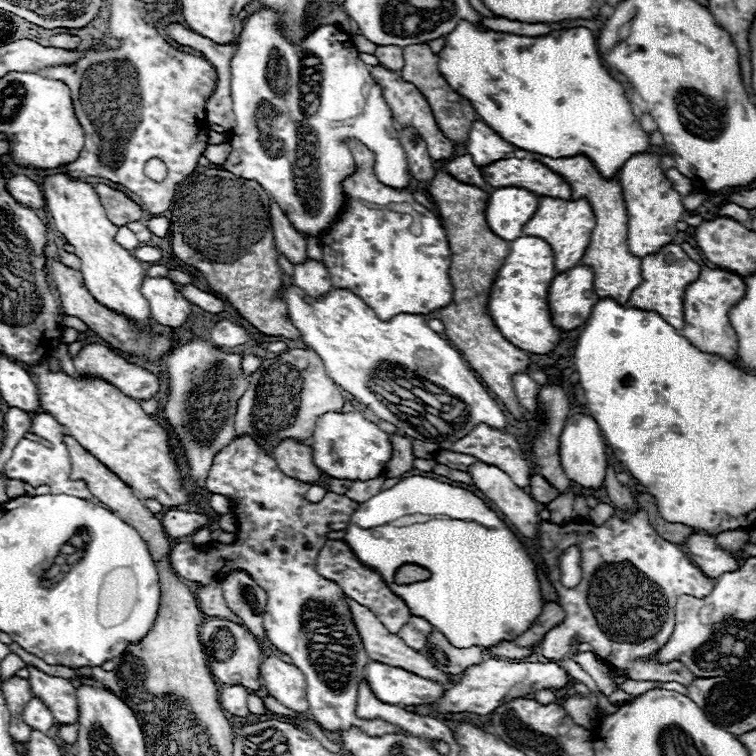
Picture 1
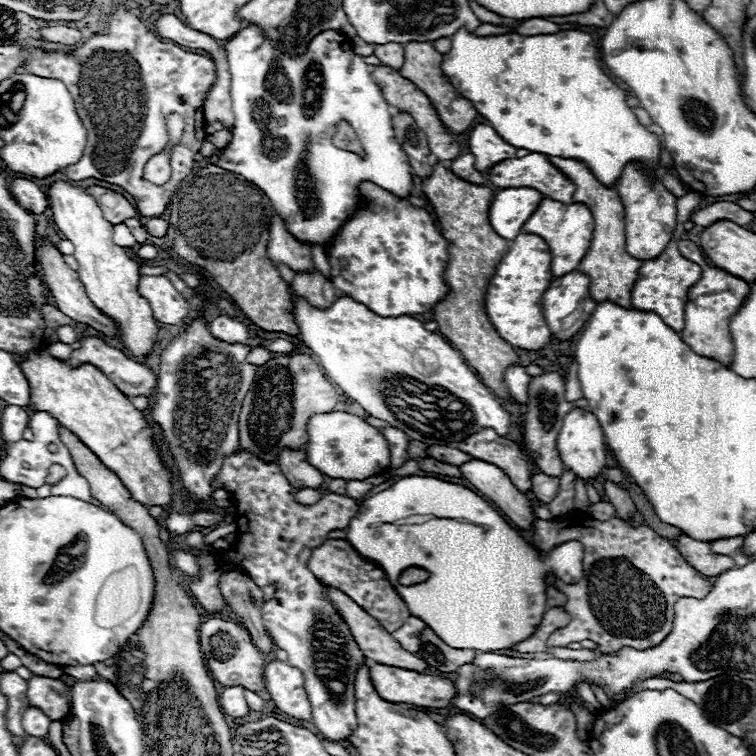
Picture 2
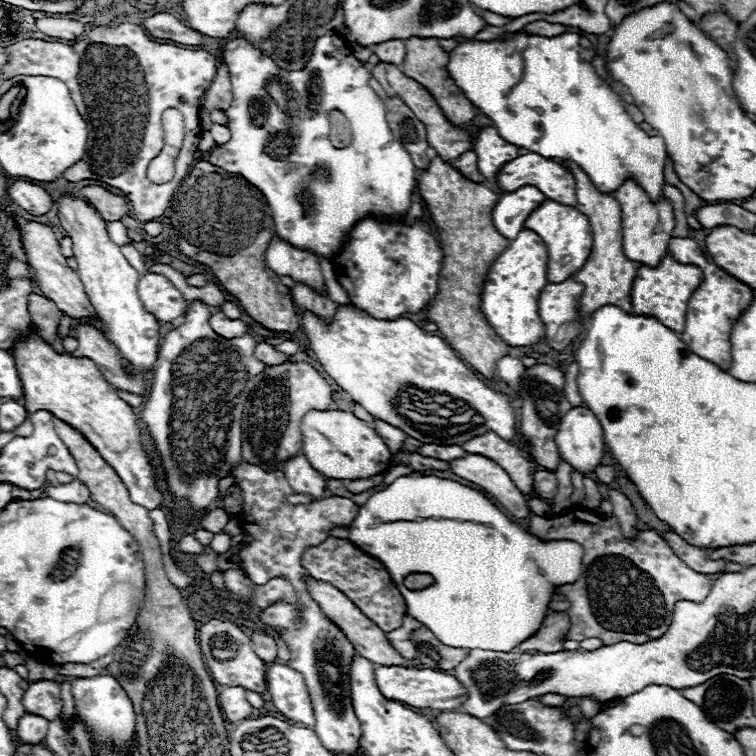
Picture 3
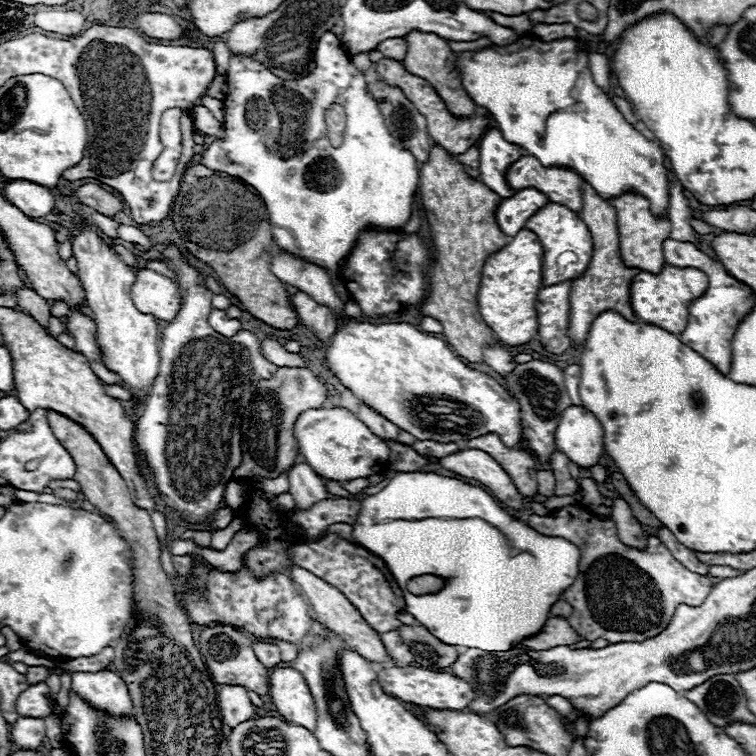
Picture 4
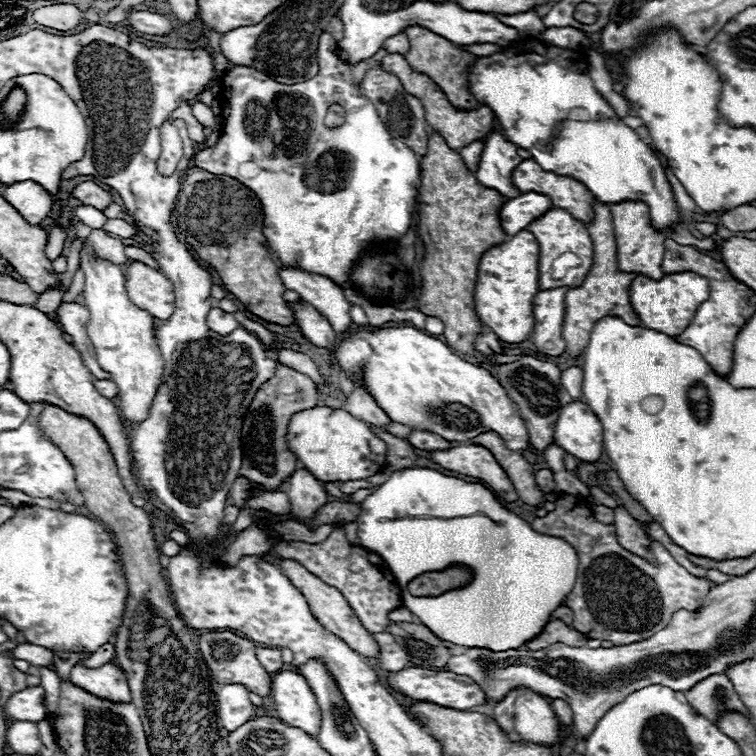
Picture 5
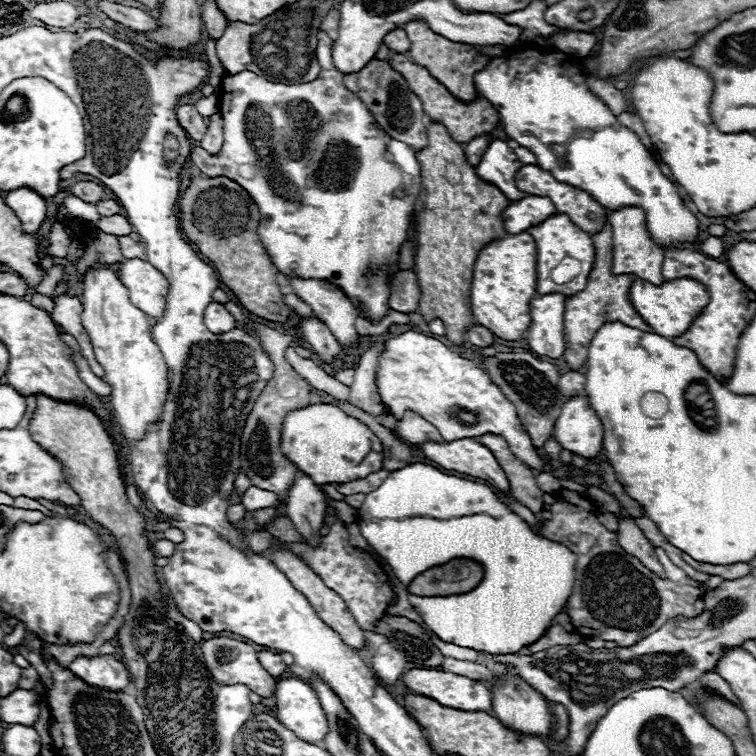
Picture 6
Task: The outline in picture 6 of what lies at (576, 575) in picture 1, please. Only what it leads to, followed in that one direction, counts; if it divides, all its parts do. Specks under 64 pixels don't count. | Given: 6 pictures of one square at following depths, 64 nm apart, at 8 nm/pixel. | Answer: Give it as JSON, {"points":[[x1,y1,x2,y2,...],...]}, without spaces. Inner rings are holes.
{"points":[[410,464,406,468,390,472,390,476,374,492,366,494,362,508,357,509,356,523,368,546,388,562,394,576,406,588,408,582,412,582,416,574,428,570,428,566,442,566,452,558,472,558,474,562,480,562,484,578,474,590,464,594,436,596,436,598,420,598,408,594,408,602,420,614,428,630,432,630,444,642,462,648,486,650,490,654,510,654,536,642,536,638,540,638,540,634,548,630,552,618,564,608,568,594,572,594,574,586,576,554,560,542,552,542,544,536,534,534,532,528,512,510,508,518,504,518,504,514,508,514,508,506,498,500,498,496,492,492,490,486,448,476,428,464]]}

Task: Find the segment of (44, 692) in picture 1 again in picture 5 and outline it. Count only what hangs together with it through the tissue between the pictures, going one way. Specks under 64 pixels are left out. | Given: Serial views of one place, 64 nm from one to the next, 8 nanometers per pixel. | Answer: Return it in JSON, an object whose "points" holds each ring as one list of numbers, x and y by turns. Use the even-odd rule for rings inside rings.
{"points":[[32,686,22,692,16,692,6,706,6,716,12,720,30,720,40,722,46,718,44,706,44,688]]}

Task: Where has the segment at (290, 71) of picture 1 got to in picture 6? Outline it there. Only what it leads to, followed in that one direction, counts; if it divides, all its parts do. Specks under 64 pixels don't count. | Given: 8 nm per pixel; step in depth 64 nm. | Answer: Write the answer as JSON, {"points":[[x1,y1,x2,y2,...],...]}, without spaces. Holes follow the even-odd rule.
{"points":[[320,31,318,34,318,48,316,48,316,59,320,62,320,74,316,80,306,82,302,86,282,86,270,80,260,78,258,74,250,72,250,70,242,70,234,76,222,78,222,86,220,86,220,114,224,120,224,144,222,150,218,154,208,154,204,148,194,148,190,154,190,162,204,174,208,176,228,176,234,182,240,182,240,186,244,186,244,190,248,190,248,194,252,194,254,202,260,208,262,220,260,220,260,240,264,242,264,248,268,250,268,256,272,258,274,266,288,276,302,276,302,278,322,278,328,280,332,284,336,284,338,288,342,288,342,292,350,298,358,298,360,302,366,304,366,308,362,308,364,316,372,316,372,318,384,318,388,312,388,298,390,298,390,284,392,284,392,276,398,270,396,262,398,262,398,248,400,244,408,238,408,228,410,228,410,218,412,218,412,210,420,192,420,164,416,160,415,151,408,145,400,142,388,135,382,126,376,122,374,114,368,110,368,106,344,86,344,74,334,66,332,62,332,40,328,38,326,32]]}

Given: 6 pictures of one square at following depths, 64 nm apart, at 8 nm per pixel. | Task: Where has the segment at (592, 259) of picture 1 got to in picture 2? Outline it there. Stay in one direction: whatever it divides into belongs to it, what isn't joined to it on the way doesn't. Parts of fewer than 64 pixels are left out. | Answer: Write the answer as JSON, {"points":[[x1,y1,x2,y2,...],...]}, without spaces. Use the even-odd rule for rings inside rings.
{"points":[[548,156,550,164,556,166,564,176,568,176,572,180,572,184,576,186,574,190,574,202,584,202,594,218,594,232,592,232,592,244,586,252,586,256,582,258,578,270,586,272,590,276,590,296,596,302,604,302,604,300,612,300,618,306,628,308,630,306,630,290,634,288,636,280,638,280,638,270,642,266,642,260,630,256,626,252,626,232,624,232,624,204,616,192,616,188,608,188,604,184,600,184,594,174,590,172,590,168,580,162,580,160,572,160,572,158,552,158]]}

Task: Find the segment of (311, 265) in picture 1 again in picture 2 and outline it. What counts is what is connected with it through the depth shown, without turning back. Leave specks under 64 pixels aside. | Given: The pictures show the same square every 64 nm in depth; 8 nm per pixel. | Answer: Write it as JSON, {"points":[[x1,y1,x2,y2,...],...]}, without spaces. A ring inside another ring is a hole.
{"points":[[316,268,314,272,298,272,292,280,292,292,306,298,316,308,330,306,336,296,336,288,332,286,332,282,324,278,322,272]]}

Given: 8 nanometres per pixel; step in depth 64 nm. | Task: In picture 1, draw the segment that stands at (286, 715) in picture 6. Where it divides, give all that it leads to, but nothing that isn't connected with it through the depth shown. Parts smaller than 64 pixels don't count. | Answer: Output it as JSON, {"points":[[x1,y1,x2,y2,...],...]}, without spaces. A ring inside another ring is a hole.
{"points":[[266,656,260,664,260,676,270,696,274,696,278,702,294,712,308,710,306,678,296,666,286,664,278,656]]}

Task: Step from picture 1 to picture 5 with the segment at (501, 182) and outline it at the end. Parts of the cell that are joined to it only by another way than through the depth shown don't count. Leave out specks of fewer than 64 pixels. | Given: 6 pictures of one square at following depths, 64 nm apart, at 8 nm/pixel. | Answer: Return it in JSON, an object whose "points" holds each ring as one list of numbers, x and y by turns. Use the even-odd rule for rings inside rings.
{"points":[[532,158,522,160,512,172,512,184,518,190,536,190,538,194,548,194,554,206,568,210,574,218,588,224,592,220,592,194,590,190,570,178,558,176,554,172,542,170]]}

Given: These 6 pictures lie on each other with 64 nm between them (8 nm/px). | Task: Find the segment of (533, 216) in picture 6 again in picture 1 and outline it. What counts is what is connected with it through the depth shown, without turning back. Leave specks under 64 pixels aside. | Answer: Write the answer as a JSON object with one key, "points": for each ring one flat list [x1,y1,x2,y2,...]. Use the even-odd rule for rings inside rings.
{"points":[[506,186,490,192,486,204,486,222,490,230,512,242,522,236,522,226,532,218,538,208,538,196,526,188]]}

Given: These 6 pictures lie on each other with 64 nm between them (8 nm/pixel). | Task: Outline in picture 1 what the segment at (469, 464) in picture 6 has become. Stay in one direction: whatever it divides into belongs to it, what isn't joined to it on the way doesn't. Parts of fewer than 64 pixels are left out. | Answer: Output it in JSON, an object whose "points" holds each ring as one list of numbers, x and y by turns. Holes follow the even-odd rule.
{"points":[[476,462,474,466,470,466,468,474,484,492,484,496,488,496,498,506,498,510,514,524,514,528,522,536,538,536,540,504,522,488,518,488,506,472,484,462]]}

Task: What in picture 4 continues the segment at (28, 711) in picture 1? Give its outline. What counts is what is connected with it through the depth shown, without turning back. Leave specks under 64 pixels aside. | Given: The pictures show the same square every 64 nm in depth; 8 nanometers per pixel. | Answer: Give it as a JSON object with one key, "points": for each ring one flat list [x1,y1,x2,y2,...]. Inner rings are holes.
{"points":[[20,716,16,720,16,724,12,724,10,728,10,738,16,746,20,748,40,748,42,740,46,734,46,722,42,718,24,718]]}

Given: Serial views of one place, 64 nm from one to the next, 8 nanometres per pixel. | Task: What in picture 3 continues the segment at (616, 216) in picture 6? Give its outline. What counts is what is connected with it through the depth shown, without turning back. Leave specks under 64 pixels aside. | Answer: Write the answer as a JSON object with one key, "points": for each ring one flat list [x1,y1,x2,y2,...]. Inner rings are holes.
{"points":[[628,178,616,192,614,198,620,202,622,208,622,248,624,254,640,264,656,266,666,252,666,246,672,238,672,230,676,226,672,204,666,196,660,196,658,202,652,202,650,196,632,180]]}

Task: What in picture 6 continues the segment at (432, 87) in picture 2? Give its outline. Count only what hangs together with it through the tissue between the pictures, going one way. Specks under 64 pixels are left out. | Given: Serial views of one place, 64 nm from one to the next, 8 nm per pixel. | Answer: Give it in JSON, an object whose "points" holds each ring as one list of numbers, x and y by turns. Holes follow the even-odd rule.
{"points":[[416,20,416,22,404,24,402,28,406,30,406,34,410,38,410,44,412,44,410,50,408,50,408,60,414,62,414,64,424,66,442,86,448,88,448,92,456,100,460,100,464,104,474,102,476,100,476,88,472,86,472,78,474,78,474,74,478,70,482,70,486,66,486,62,490,58,478,54,478,50,474,46,470,46,470,44,458,44,458,42,452,42,452,40,432,32,426,22]]}

